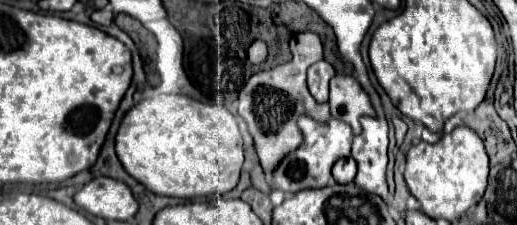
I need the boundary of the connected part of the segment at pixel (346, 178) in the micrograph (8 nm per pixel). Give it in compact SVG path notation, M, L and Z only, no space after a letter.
M348 156L348 158L338 160L338 162L334 164L334 168L332 168L332 174L334 174L336 182L340 182L340 184L350 184L350 182L354 180L354 176L356 176L354 158Z

